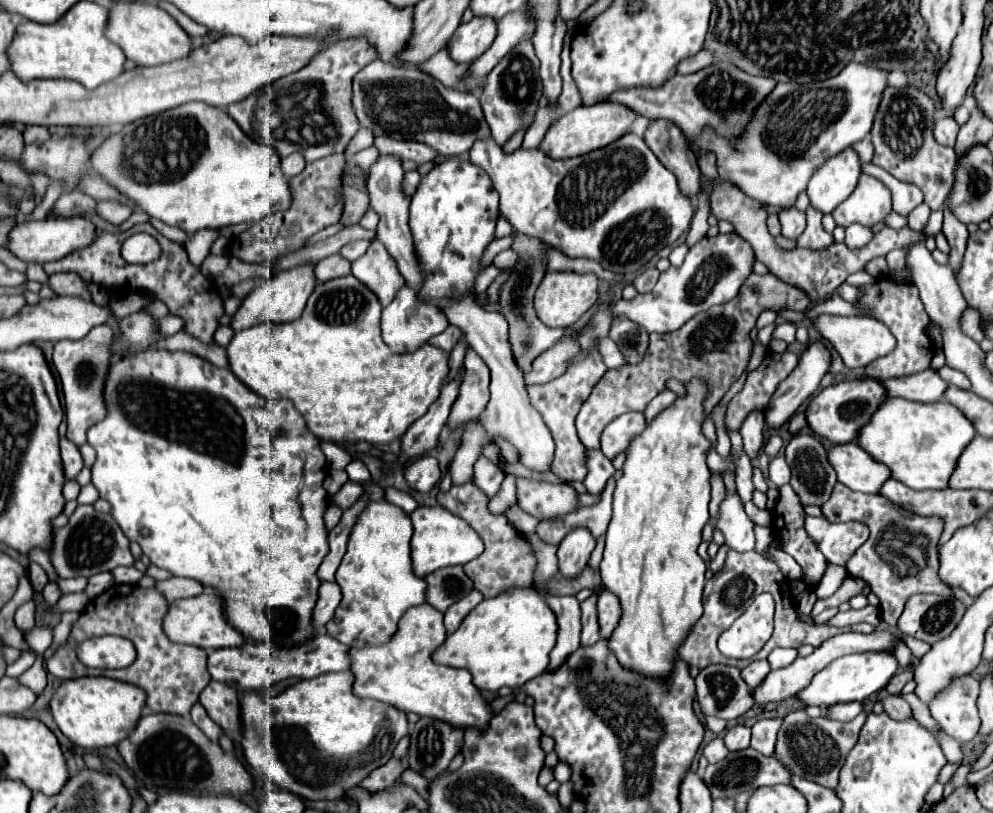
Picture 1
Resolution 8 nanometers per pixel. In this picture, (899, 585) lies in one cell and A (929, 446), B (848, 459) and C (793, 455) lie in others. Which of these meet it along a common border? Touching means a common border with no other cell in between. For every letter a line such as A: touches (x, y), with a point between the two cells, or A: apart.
A: apart
B: touches (855, 490)
C: touches (830, 495)

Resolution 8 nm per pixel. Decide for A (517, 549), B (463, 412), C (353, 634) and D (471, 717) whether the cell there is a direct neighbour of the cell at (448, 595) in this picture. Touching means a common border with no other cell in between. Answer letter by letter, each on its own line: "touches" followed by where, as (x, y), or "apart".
A: touches (468, 576)
B: apart
C: touches (425, 589)
D: touches (434, 607)

